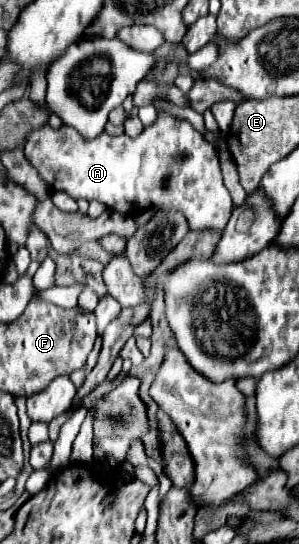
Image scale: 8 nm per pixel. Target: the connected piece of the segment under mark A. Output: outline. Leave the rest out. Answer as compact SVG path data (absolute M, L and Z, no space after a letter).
M158 111L158 117L152 125L144 127L144 131L138 137L110 137L102 133L94 141L82 141L78 133L66 125L62 125L58 131L44 125L42 129L34 131L28 137L28 143L24 147L26 159L40 171L40 177L48 183L52 191L66 191L74 199L86 199L86 201L102 201L110 209L132 213L150 209L154 205L160 205L162 209L176 209L180 211L190 231L224 231L230 213L234 209L230 191L226 189L222 181L222 171L218 163L218 153L214 145L210 145L202 135L190 135L186 133L186 127L192 127L184 119L174 119L166 111Z

